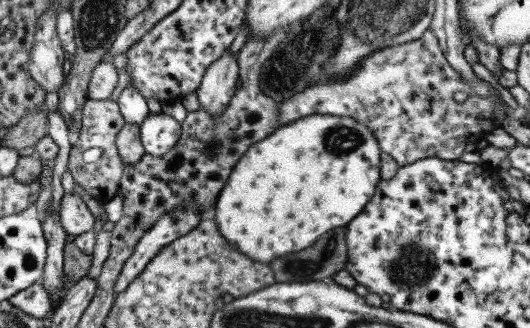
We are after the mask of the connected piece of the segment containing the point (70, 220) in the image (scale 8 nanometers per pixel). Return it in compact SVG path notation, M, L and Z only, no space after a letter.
M73 192L63 194L58 215L61 227L69 235L76 236L98 226L85 203Z

